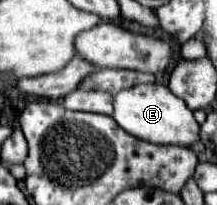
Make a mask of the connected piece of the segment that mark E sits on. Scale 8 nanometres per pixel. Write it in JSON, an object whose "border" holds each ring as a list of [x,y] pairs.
{"border":[[[160,83],[134,85],[114,95],[114,115],[112,117],[124,131],[136,135],[138,139],[148,139],[160,145],[176,143],[176,145],[186,145],[186,147],[196,143],[198,123],[192,111],[184,103],[184,99],[176,97],[166,85],[160,85]]]}

